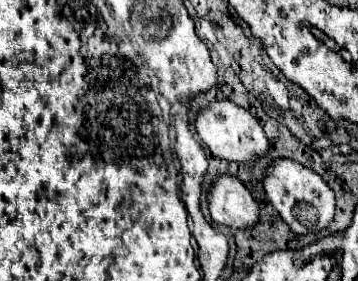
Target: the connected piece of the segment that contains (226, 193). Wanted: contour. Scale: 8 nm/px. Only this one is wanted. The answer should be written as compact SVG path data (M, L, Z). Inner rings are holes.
M228 173L218 175L218 179L210 185L208 209L214 223L230 229L252 227L258 219L258 205L250 191L238 177Z

